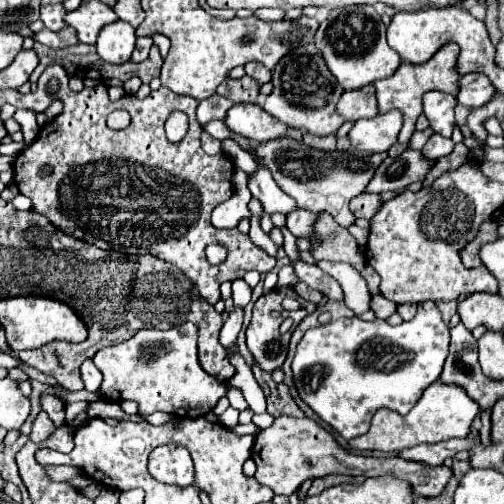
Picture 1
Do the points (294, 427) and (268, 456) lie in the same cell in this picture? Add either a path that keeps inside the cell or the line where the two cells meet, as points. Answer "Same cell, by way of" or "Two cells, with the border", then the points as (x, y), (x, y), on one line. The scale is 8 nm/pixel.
Same cell, by way of (266, 451)

